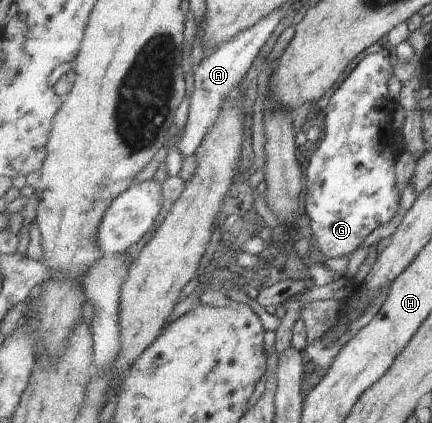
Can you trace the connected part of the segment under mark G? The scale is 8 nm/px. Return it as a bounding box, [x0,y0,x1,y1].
[305,54,404,259]

